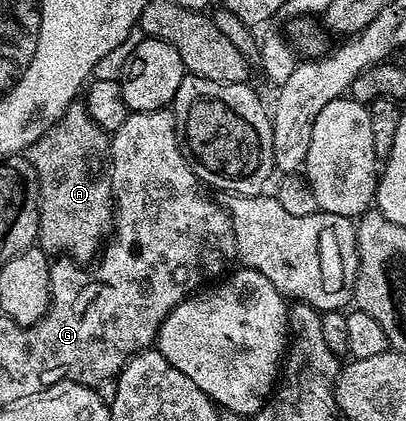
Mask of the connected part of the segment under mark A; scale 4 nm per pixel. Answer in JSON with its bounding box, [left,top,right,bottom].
[25,103,115,263]

